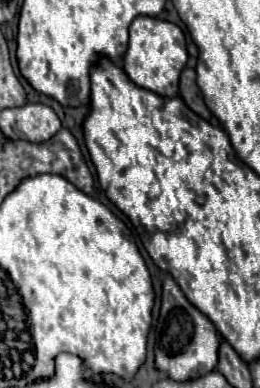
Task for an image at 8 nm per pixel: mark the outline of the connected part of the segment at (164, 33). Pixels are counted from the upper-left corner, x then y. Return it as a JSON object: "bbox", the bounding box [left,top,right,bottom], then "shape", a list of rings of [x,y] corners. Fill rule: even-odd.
{"bbox":[123,17,187,97],"shape":[[[137,17],[129,27],[129,47],[123,57],[123,71],[141,89],[149,89],[161,97],[179,95],[179,75],[187,63],[187,49],[183,31],[161,19]]]}

